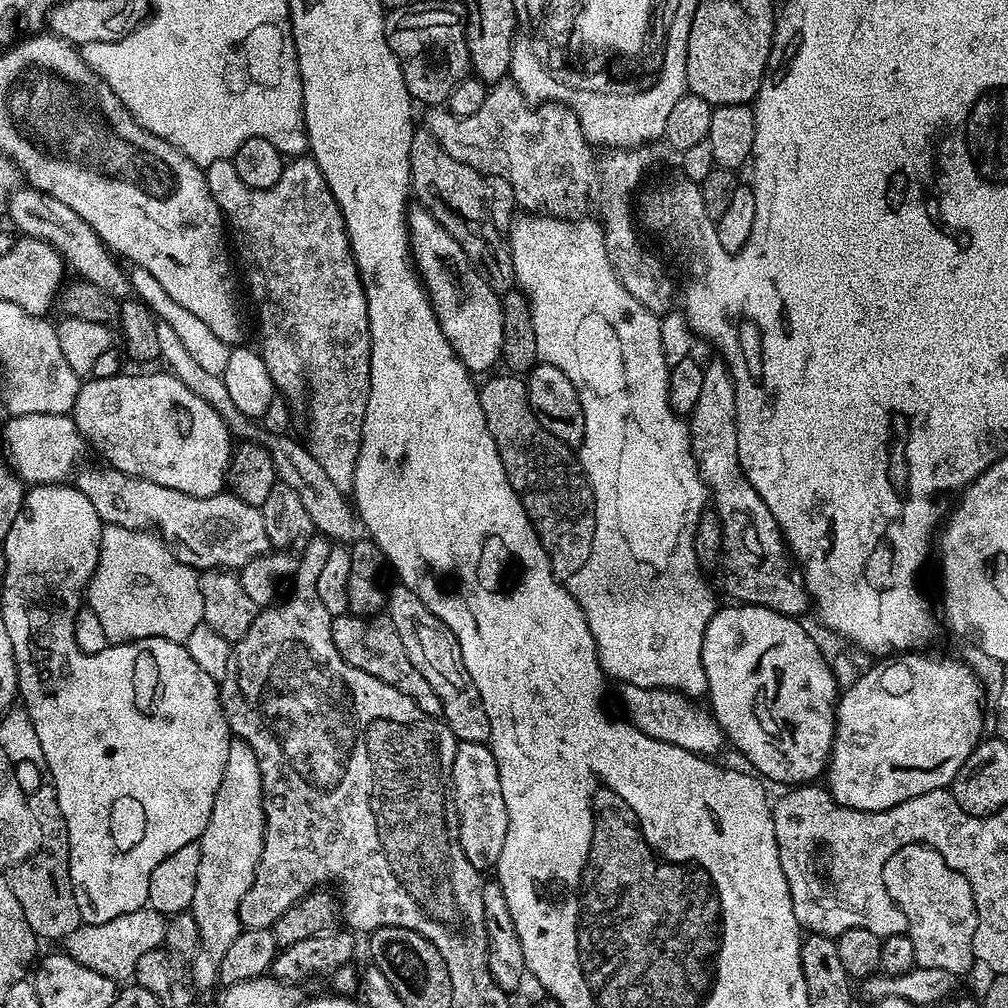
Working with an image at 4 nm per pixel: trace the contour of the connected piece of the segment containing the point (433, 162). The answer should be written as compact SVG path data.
M426 130L413 131L410 142L411 191L418 199L419 207L425 208L468 256L476 271L488 281L498 294L513 291L516 284L512 250L505 233L497 228L484 201L484 177L470 166L450 158L434 134Z

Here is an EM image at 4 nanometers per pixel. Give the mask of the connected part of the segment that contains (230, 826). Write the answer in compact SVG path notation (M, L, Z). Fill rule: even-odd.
M233 738L230 742L230 754L226 754L224 781L218 786L214 798L214 810L210 822L199 838L200 861L198 862L198 882L192 895L191 914L198 922L200 945L196 955L190 960L190 980L197 989L208 988L220 978L222 957L226 950L238 938L242 930L240 922L240 903L246 898L246 892L252 888L256 878L256 868L260 864L260 855L264 849L264 783L260 777L258 758L245 740Z

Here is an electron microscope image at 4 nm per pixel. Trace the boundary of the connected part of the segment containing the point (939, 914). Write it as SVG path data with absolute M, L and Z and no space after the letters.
M928 844L902 846L886 862L884 871L886 890L893 905L904 915L906 935L914 942L914 958L917 968L946 970L957 978L963 977L972 964L977 963L974 954L974 930L978 926L974 890L970 882L958 870L946 866L946 858Z

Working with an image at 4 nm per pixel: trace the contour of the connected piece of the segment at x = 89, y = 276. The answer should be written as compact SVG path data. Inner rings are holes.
M31 186L22 188L15 189L8 197L7 212L16 221L18 230L24 236L36 237L54 246L69 267L77 271L76 274L81 279L88 280L116 299L127 299L133 291L125 269L122 270L118 266L119 261L108 246L101 242L100 236L86 220L52 195L46 195Z

